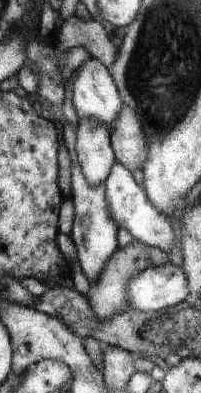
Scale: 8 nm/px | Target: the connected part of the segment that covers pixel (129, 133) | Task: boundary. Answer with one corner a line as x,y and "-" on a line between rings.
124,102
119,113
120,117
110,129
116,161
129,170
141,169
147,160
147,143
138,116

